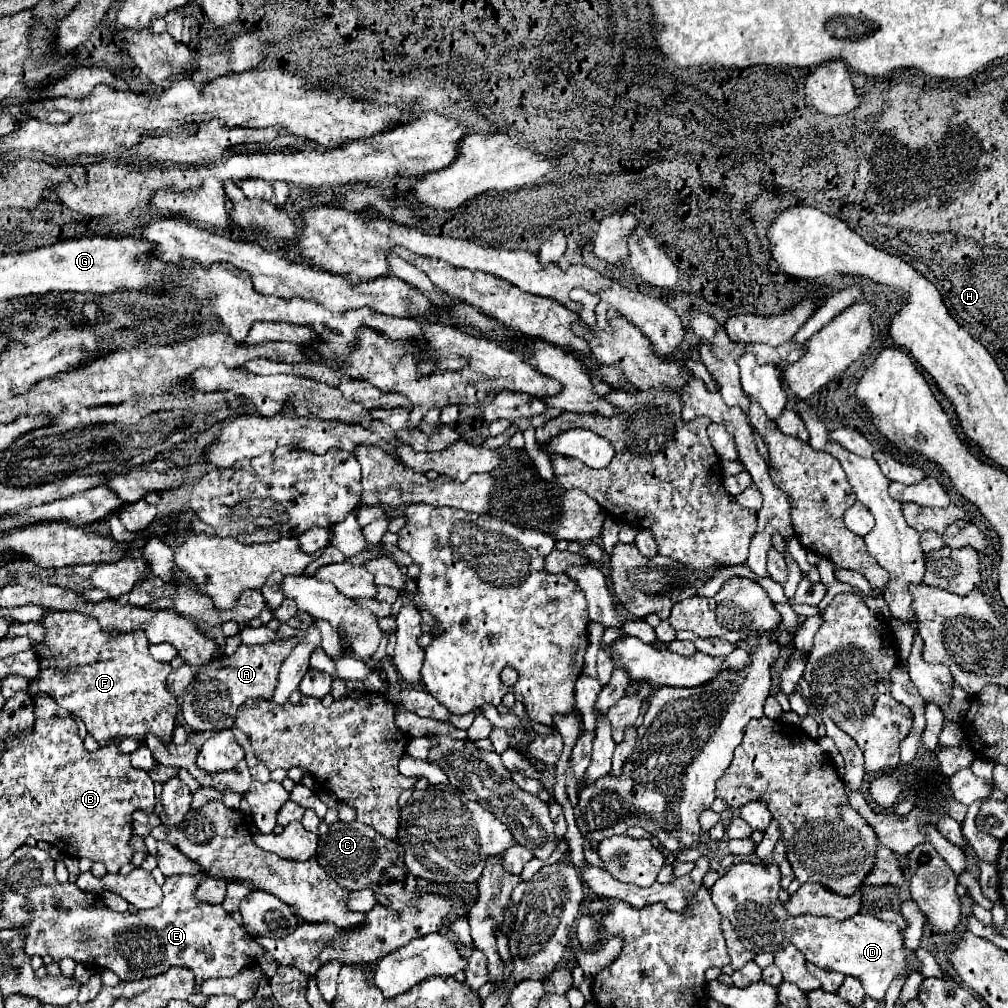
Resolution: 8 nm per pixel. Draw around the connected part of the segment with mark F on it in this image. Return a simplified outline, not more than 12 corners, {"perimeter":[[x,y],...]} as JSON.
{"perimeter":[[54,611],[44,691],[100,743],[172,741],[170,663],[142,631]]}

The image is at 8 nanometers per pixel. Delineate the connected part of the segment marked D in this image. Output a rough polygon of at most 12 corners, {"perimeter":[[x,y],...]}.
{"perimeter":[[738,863],[714,905],[754,953],[794,945],[884,1001],[922,963],[872,913],[792,917],[778,865]]}

